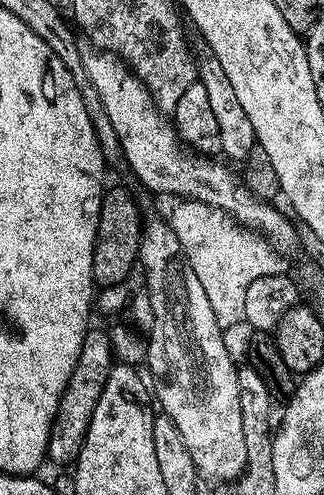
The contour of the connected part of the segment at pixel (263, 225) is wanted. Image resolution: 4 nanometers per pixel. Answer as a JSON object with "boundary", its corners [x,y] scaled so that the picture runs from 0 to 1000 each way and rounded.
{"boundary":[[[281,99],[256,109],[265,149],[361,269],[389,335],[401,337],[441,376],[478,390],[528,390],[543,398],[630,406],[664,422],[685,422],[738,453],[821,479],[864,515],[926,509],[914,448],[883,428],[873,432],[867,424],[846,422],[833,404],[787,396],[753,368],[747,374],[725,360],[719,343],[698,341],[713,337],[673,333],[664,321],[580,305],[552,283],[537,251],[491,226],[466,188],[404,145],[389,125],[343,101]]]}

